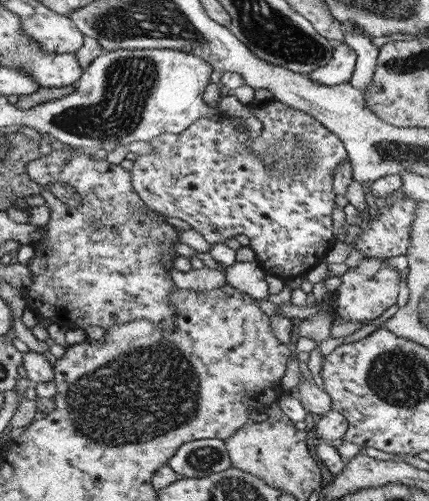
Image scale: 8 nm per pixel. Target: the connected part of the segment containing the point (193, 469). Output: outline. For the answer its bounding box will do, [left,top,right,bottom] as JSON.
[168,439,232,478]

